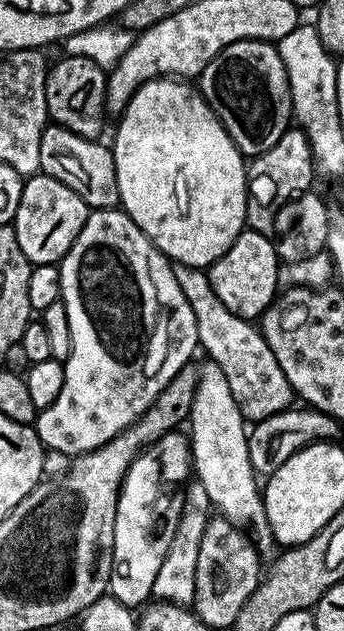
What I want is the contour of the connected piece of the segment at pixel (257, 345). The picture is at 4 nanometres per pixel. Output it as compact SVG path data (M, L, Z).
M180 263L174 264L174 269L177 285L181 285L181 293L185 293L185 301L189 301L197 321L199 347L207 350L206 358L210 362L221 365L221 373L229 381L233 401L237 401L244 420L258 421L288 410L297 396L281 365L277 365L277 357L273 357L273 349L269 349L262 330L252 320L237 317L237 313L229 313L221 305L221 297L213 293L211 276L206 270Z

